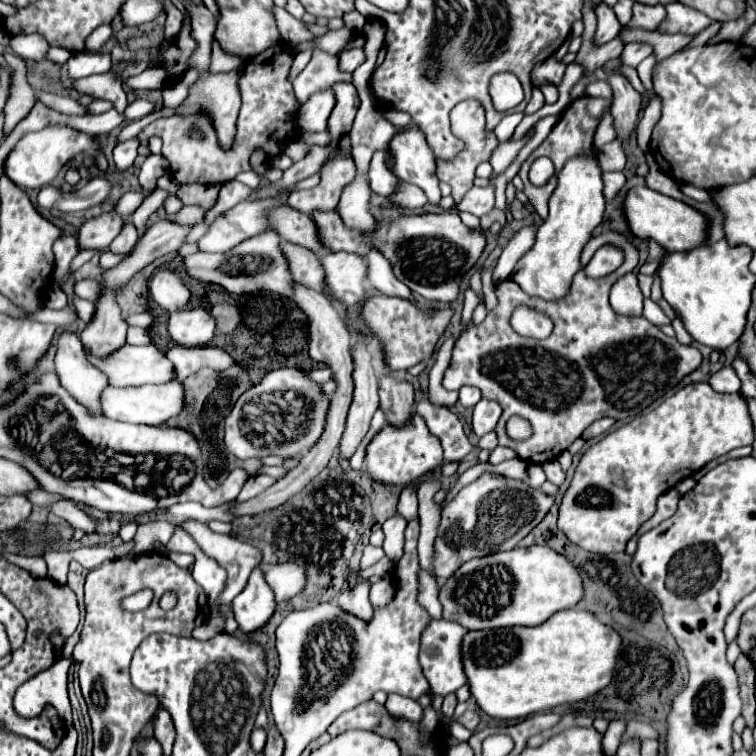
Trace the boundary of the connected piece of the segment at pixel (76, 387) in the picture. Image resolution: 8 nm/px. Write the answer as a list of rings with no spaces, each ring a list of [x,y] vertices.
[[[63,330],[57,334],[57,354],[55,370],[61,384],[89,410],[101,414],[99,394],[107,388],[105,374],[101,374],[93,364],[87,362],[83,354],[83,344],[77,334]]]

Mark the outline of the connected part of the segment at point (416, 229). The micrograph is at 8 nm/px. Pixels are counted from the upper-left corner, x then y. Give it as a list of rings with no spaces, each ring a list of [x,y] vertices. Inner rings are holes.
[[[395,208],[381,212],[379,228],[373,234],[361,234],[349,230],[337,210],[313,210],[313,222],[319,228],[319,238],[325,248],[331,252],[353,252],[367,258],[369,250],[379,250],[393,266],[395,276],[411,288],[411,292],[427,298],[449,304],[457,298],[461,278],[473,268],[485,248],[485,236],[481,230],[467,228],[455,210],[441,214],[401,214]]]

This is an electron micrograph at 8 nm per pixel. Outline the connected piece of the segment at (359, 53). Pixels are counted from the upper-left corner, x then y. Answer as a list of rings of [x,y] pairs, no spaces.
[[[353,48],[353,50],[339,54],[339,70],[343,70],[343,72],[353,72],[363,62],[365,62],[363,48]]]

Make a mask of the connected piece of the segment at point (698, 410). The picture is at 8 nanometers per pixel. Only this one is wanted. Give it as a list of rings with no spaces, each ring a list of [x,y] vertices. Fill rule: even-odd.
[[[691,382],[681,387],[671,397],[658,398],[629,423],[607,434],[593,444],[581,458],[569,490],[559,508],[559,530],[587,552],[609,554],[623,552],[627,540],[649,520],[655,512],[659,494],[671,490],[683,478],[701,470],[707,462],[727,454],[739,446],[753,444],[753,422],[747,412],[747,402],[739,394],[717,394],[709,384]]]

